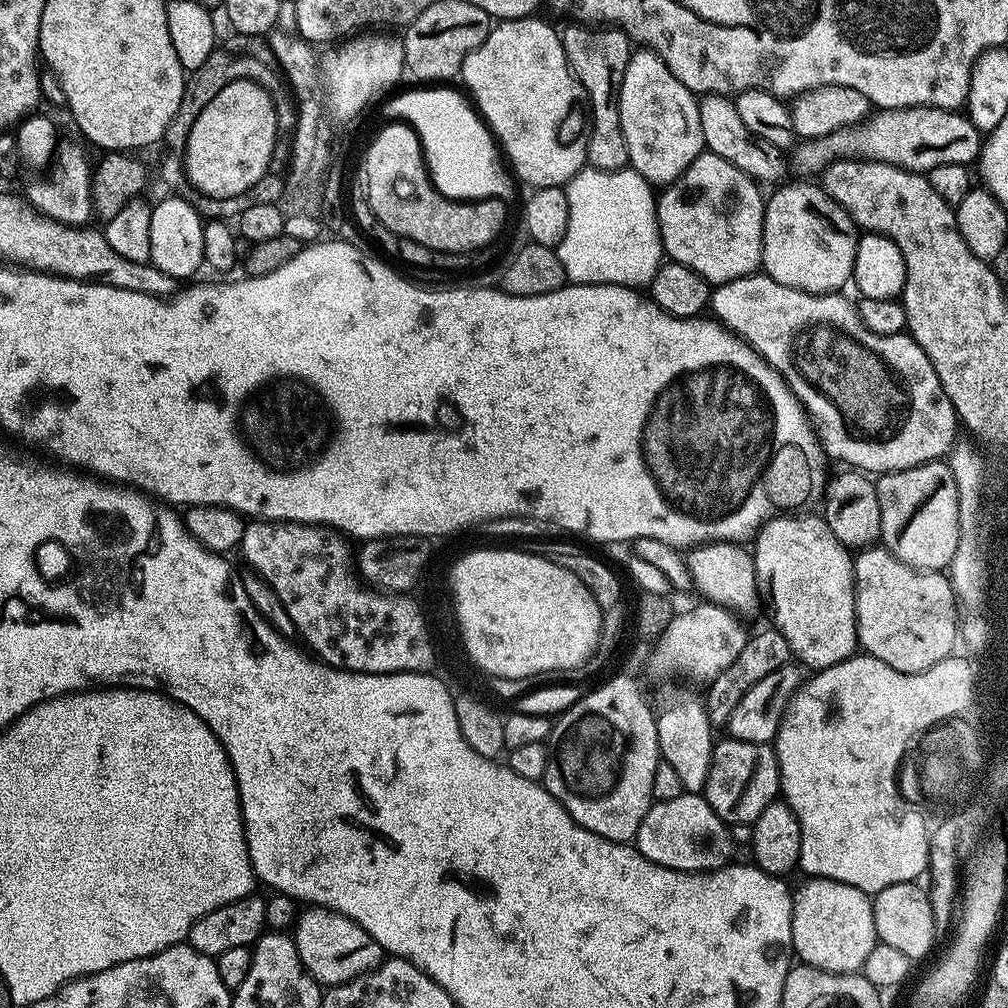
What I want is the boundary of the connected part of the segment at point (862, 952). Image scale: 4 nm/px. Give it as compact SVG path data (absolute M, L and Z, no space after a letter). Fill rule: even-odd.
M821 876L805 879L805 884L792 894L792 951L803 963L827 972L859 973L866 957L878 942L874 926L874 910L869 893L846 882L827 880Z

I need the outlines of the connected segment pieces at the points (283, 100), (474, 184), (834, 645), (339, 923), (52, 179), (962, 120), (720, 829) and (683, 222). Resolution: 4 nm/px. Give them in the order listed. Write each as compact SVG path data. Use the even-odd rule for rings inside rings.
M217 50L210 54L210 58L206 58L206 62L202 62L202 66L198 66L198 70L190 73L184 82L182 102L178 102L178 114L174 114L174 118L170 118L170 126L166 126L166 134L162 141L164 157L160 160L160 180L168 187L169 193L181 196L185 202L196 208L201 217L208 220L235 221L242 214L242 210L250 210L250 206L258 206L265 203L266 200L266 196L263 196L265 187L263 183L256 184L250 190L230 198L207 196L192 187L188 181L188 171L184 168L184 151L186 142L190 138L190 130L194 126L194 118L198 118L198 114L202 114L202 110L206 110L207 104L216 97L218 90L222 90L222 86L230 86L230 82L235 80L253 80L263 88L274 90L279 127L287 128L287 130L296 127L298 104L293 97L292 90L287 83L282 82L276 68L271 68L252 57L232 55L223 50Z
M448 86L421 88L424 88L421 92L404 92L386 101L384 112L389 121L407 122L416 129L416 135L424 148L428 175L437 190L454 200L495 198L511 201L513 177L506 171L497 141L479 111L467 99L464 101L458 93L451 92Z
M777 514L771 520L764 521L760 526L759 532L754 537L756 548L751 549L756 567L756 587L761 593L768 595L768 600L772 603L772 616L774 627L786 638L788 645L792 647L792 655L801 663L808 662L814 670L823 670L835 664L845 663L854 655L858 648L856 639L856 569L854 567L854 556L848 547L838 538L834 538L834 530L824 521L823 515L816 516L796 516L800 514Z
M308 906L294 920L294 939L296 949L306 966L308 973L321 985L344 984L355 976L362 976L372 971L382 960L382 949L362 926L355 924L340 912L332 912L329 908Z
M61 139L57 143L54 155L54 167L56 166L56 169L53 172L46 173L45 176L38 177L37 180L30 181L25 186L22 196L32 208L40 212L41 215L48 216L54 222L71 226L84 226L89 223L87 220L93 219L94 216L92 204L92 169L94 164L91 159L88 161L87 150L89 151L89 149L79 139L76 140Z
M885 108L876 115L871 122L861 126L797 143L791 153L793 166L804 175L801 177L812 178L815 172L816 175L823 173L834 160L863 158L894 164L908 172L927 174L934 166L971 165L980 159L982 133L967 115L959 111L947 108Z
M684 791L678 798L657 800L642 818L634 841L636 851L658 866L679 872L714 872L733 859L732 839L744 848L753 842L753 824L725 824L703 798L703 795Z
M707 150L701 152L694 162L673 184L659 193L656 201L656 217L660 227L660 240L664 243L665 257L673 264L681 264L694 270L709 285L719 286L751 276L762 264L762 230L764 229L765 197L760 197L761 185L751 180L738 166L718 158Z

